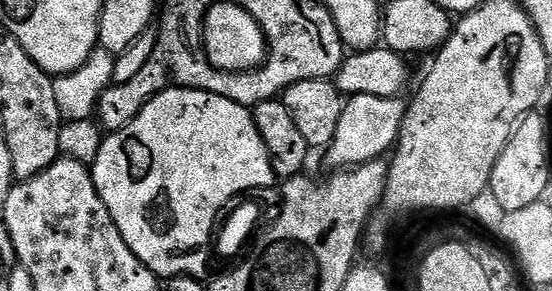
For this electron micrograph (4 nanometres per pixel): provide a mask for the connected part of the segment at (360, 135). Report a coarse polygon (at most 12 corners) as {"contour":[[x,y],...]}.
{"contour":[[349,96],[324,151],[330,169],[361,167],[398,142],[402,97]]}

